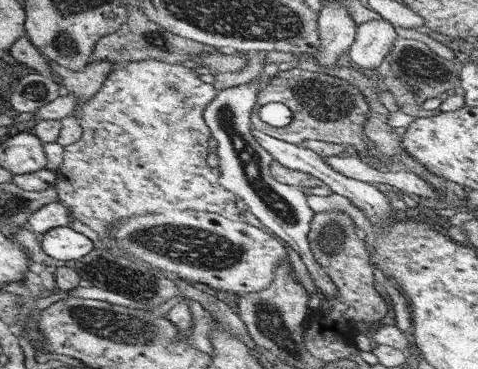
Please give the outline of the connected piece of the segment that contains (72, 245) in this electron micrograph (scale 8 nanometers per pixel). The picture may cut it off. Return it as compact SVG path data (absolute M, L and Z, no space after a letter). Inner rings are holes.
M67 226L56 227L41 234L39 245L45 255L59 261L80 260L93 249L89 238Z

